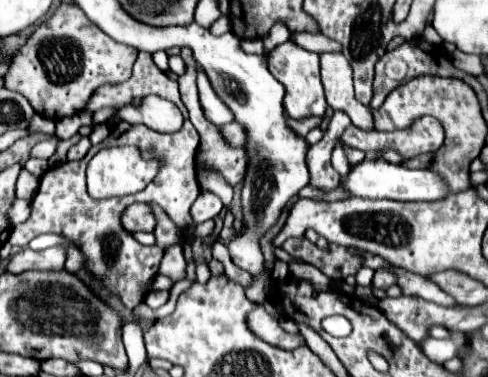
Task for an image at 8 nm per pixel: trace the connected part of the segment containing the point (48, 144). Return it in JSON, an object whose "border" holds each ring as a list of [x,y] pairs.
{"border":[[[50,136],[50,138],[42,140],[42,142],[38,142],[38,144],[30,150],[30,158],[46,158],[46,160],[48,160],[48,158],[54,154],[56,144],[58,144],[58,138],[56,138],[56,136]]]}

